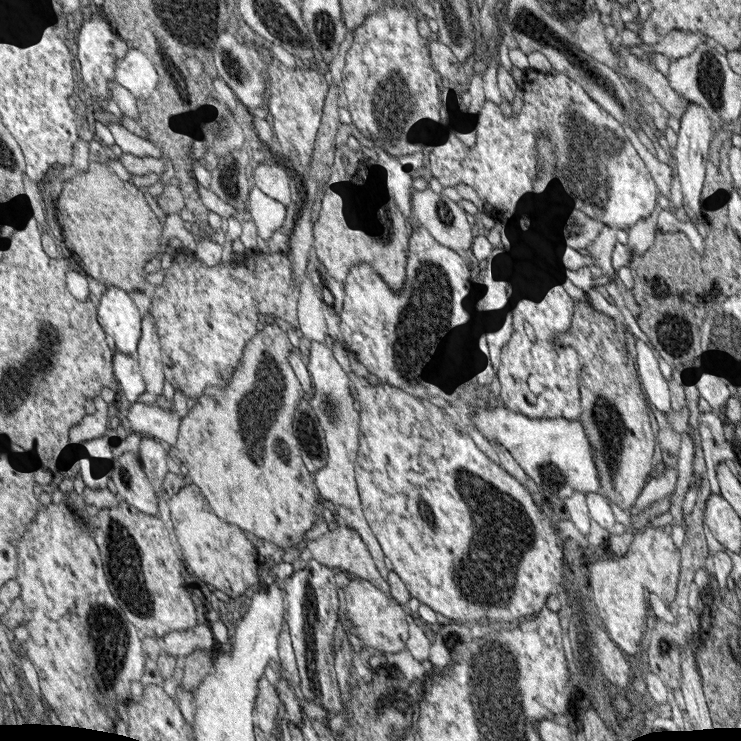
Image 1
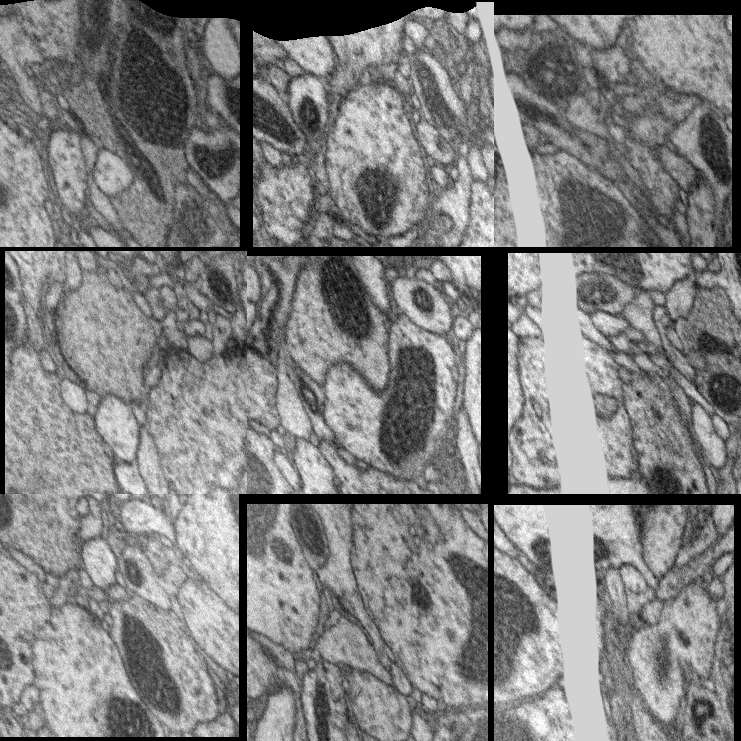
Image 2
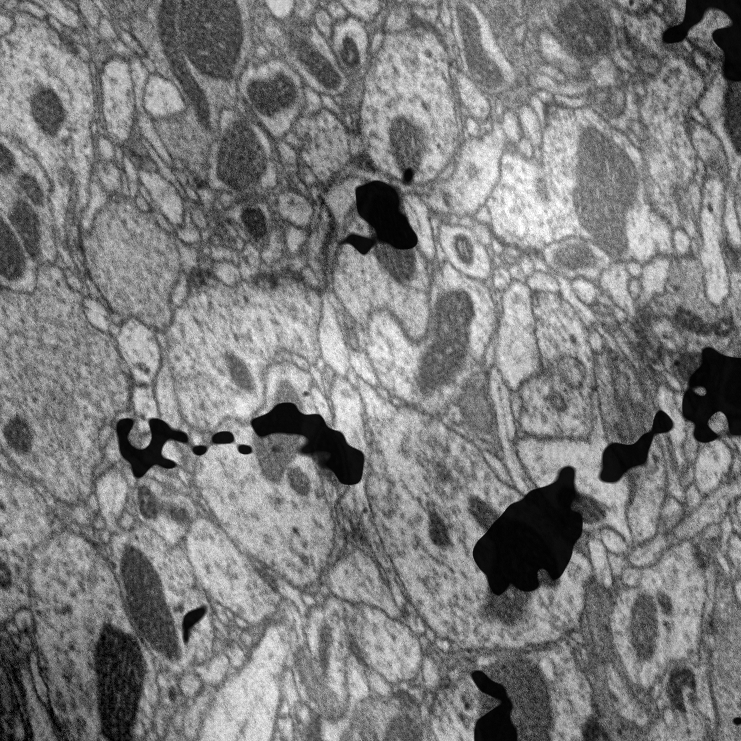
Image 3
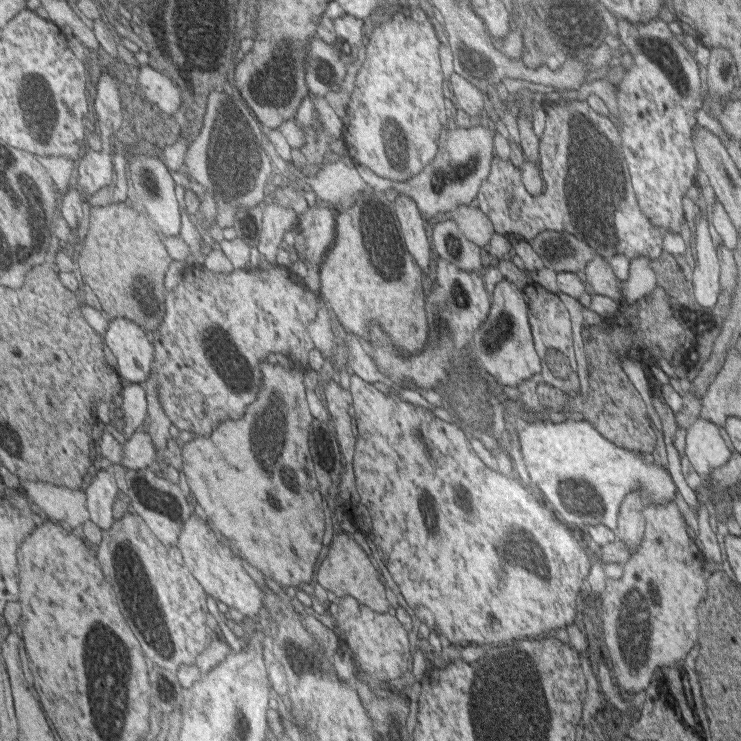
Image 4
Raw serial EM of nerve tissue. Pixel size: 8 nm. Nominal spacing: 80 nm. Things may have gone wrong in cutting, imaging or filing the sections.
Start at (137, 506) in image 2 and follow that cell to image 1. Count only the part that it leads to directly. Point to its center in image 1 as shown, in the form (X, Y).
(148, 420)

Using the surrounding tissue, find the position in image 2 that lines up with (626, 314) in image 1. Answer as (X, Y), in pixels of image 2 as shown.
(681, 376)

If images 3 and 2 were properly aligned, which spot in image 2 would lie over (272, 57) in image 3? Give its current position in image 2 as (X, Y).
(215, 118)

